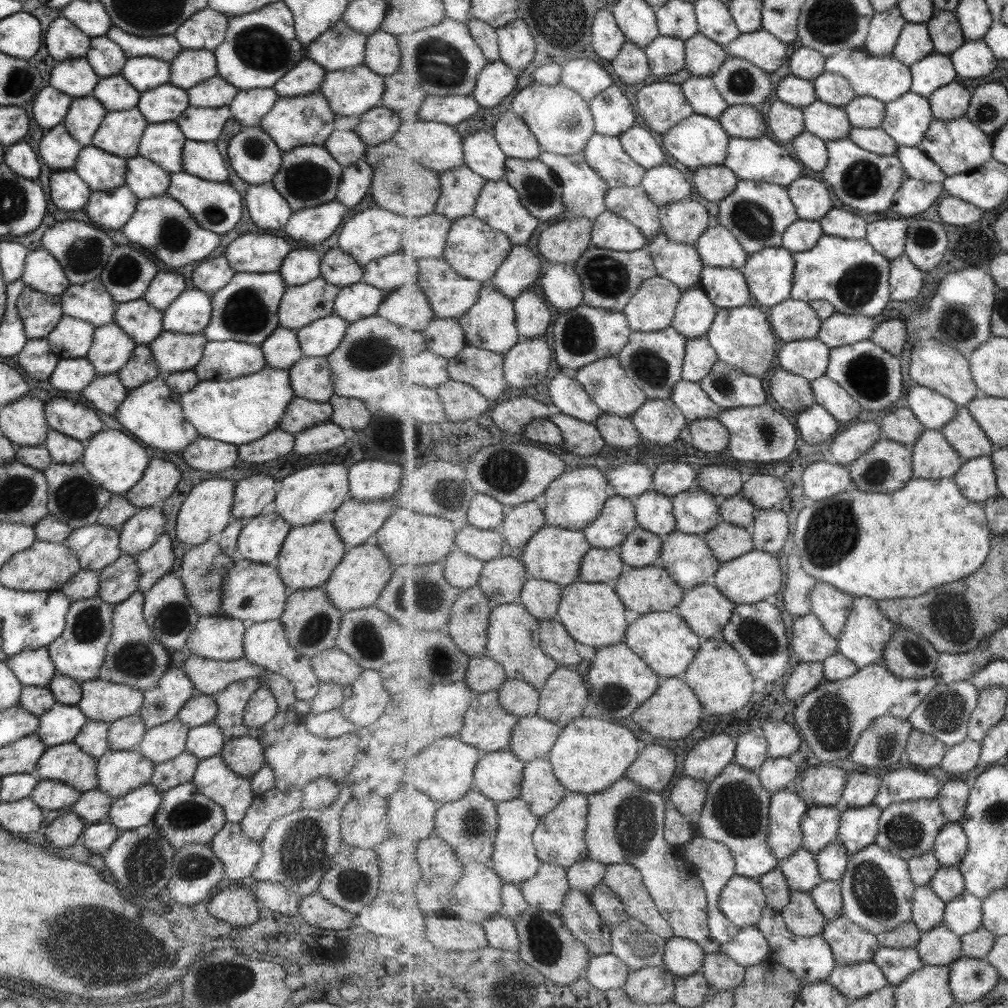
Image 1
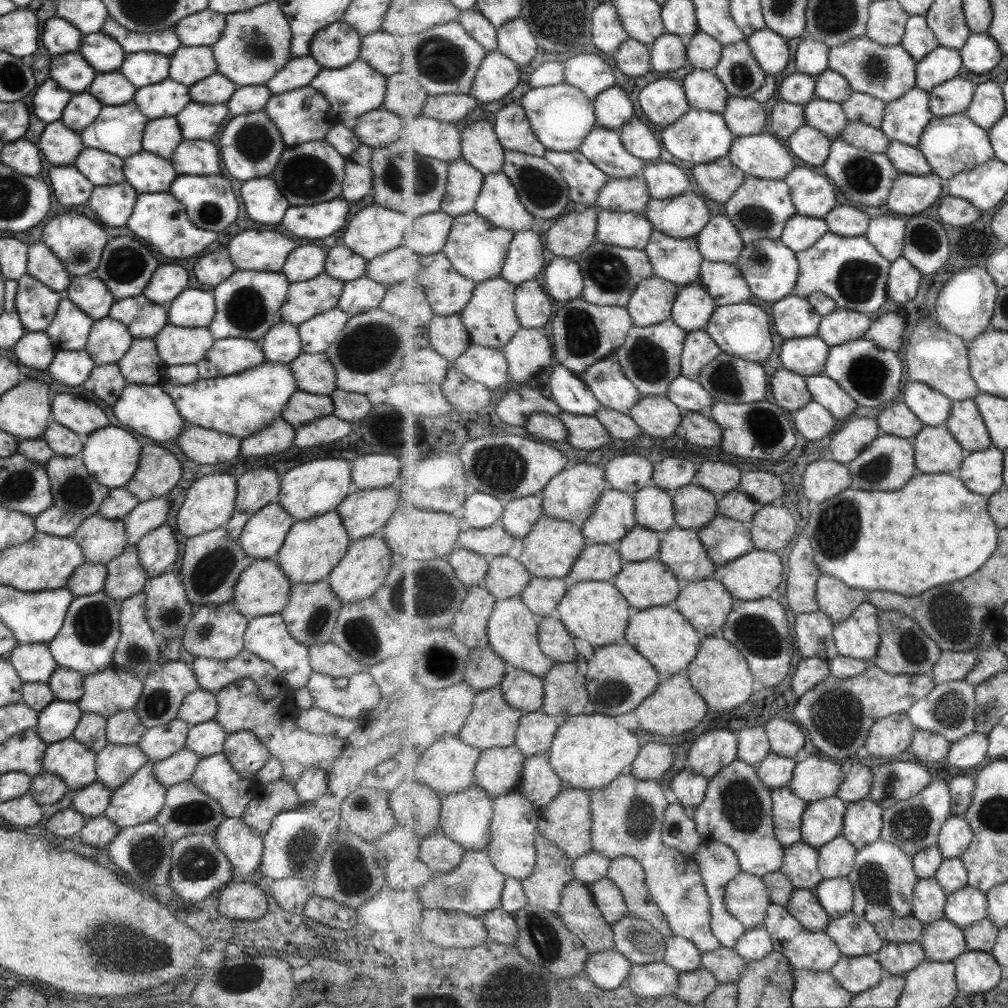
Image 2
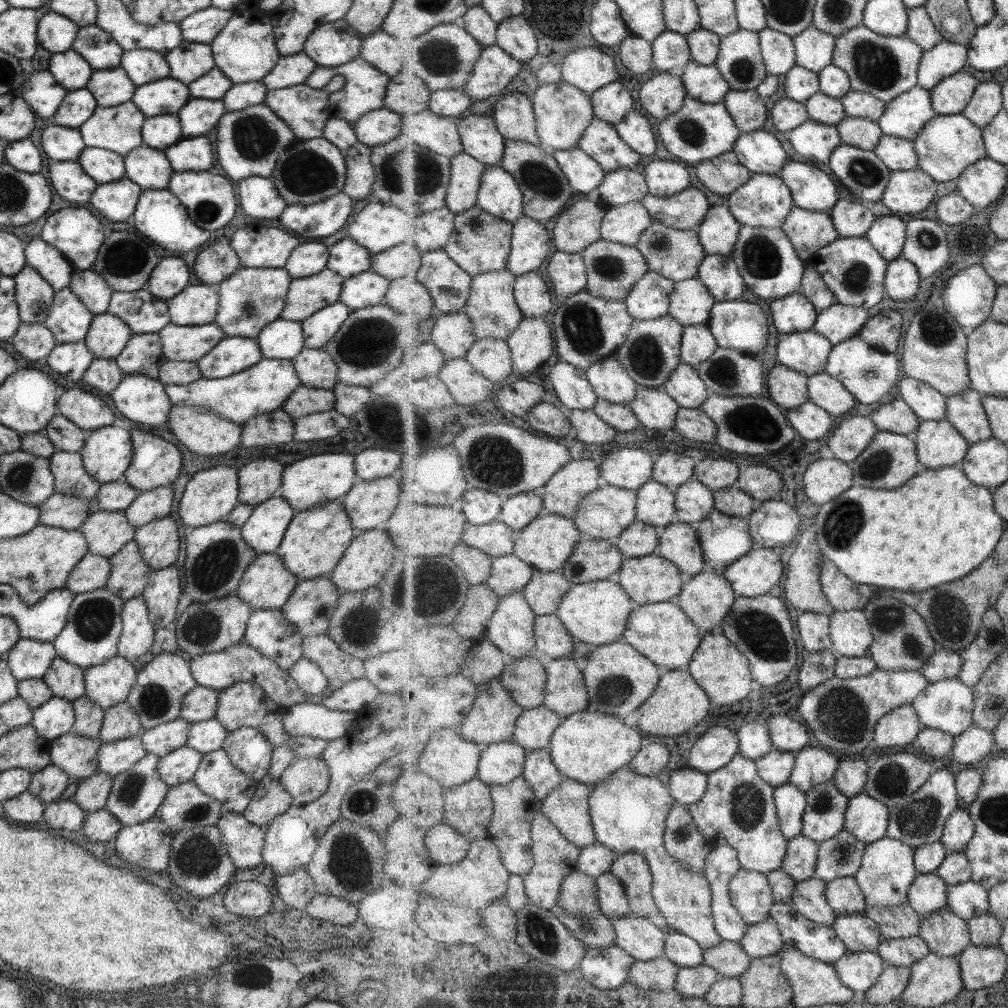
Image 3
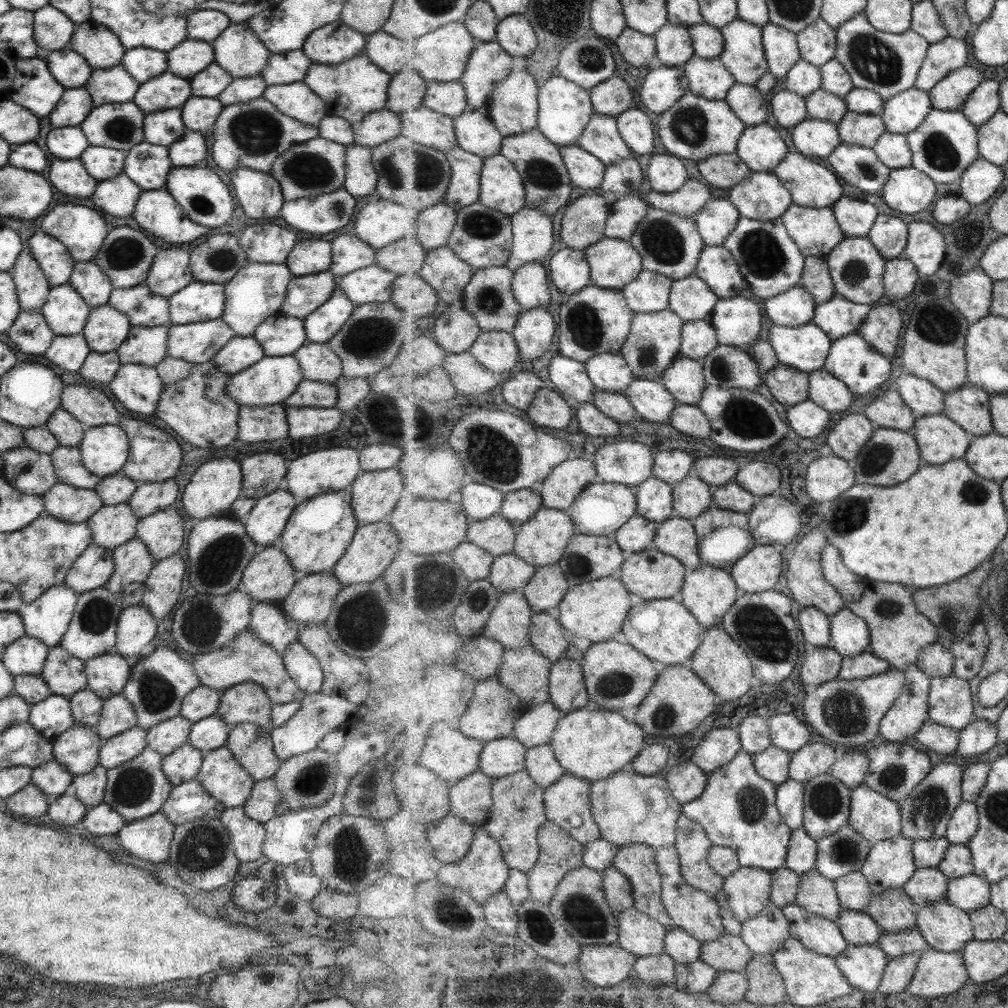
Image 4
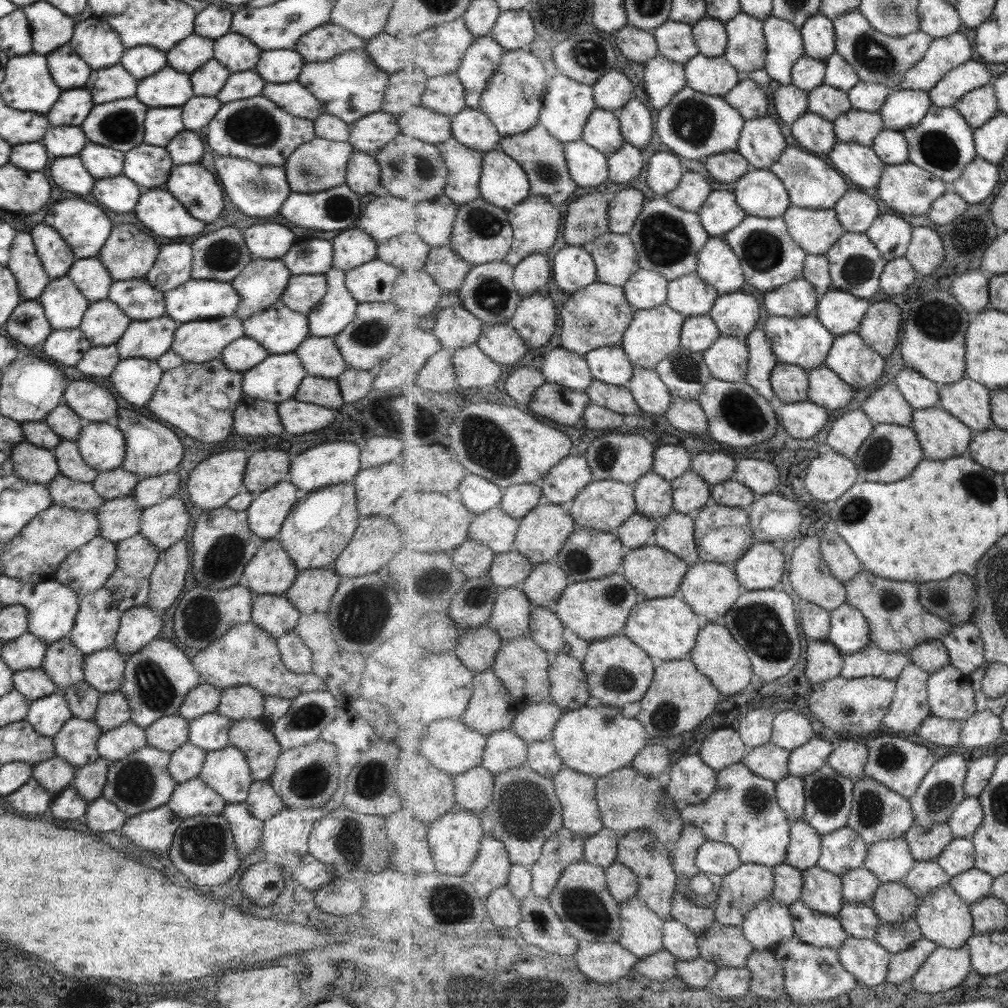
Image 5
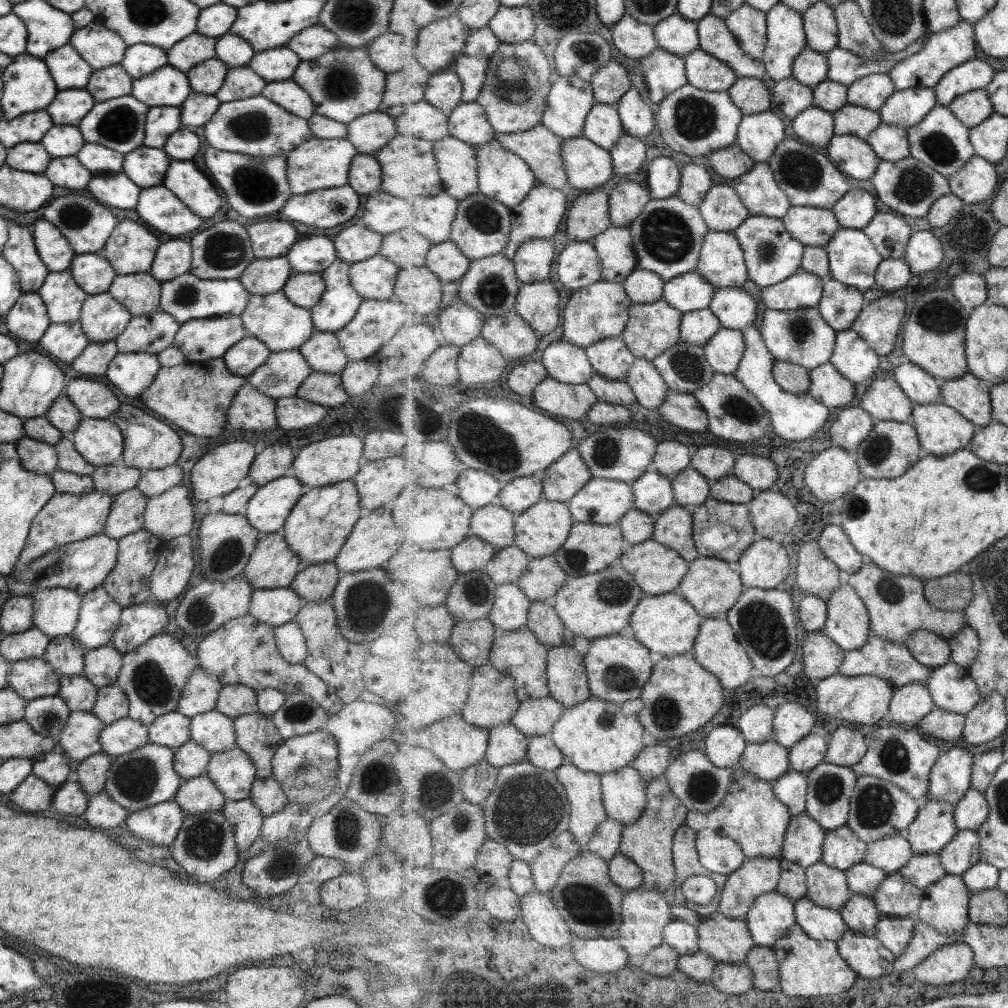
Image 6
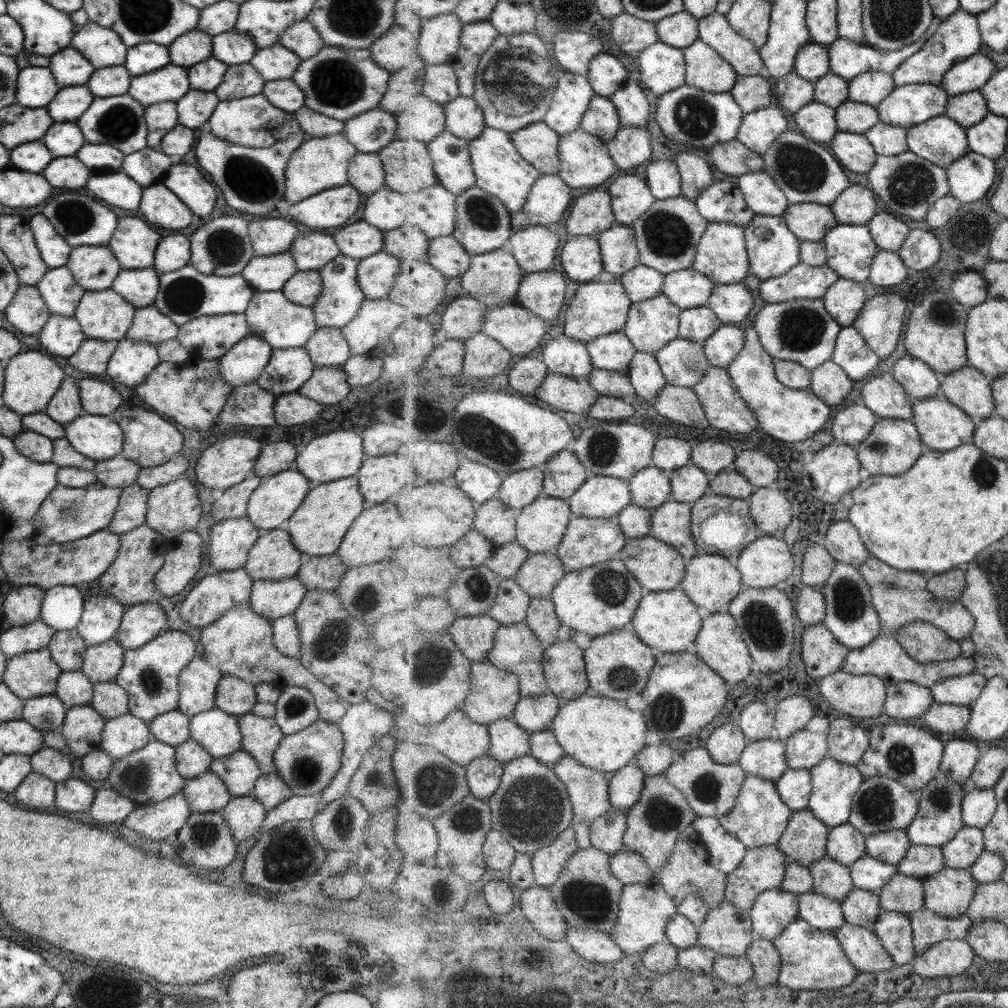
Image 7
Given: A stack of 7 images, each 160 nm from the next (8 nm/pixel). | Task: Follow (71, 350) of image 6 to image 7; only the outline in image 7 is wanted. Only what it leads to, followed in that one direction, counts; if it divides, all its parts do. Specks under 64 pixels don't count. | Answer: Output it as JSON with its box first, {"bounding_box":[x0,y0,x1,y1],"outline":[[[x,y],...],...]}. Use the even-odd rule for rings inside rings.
{"bounding_box":[35,315,86,358],"outline":[[[50,315],[35,340],[39,340],[47,352],[69,358],[86,338],[74,317]]]}

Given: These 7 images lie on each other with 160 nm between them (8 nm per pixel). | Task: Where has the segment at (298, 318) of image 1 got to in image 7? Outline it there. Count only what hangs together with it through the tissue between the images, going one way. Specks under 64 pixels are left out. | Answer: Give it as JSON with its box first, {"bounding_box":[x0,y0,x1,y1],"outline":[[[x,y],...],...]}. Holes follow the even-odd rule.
{"bounding_box":[280,271,321,307],"outline":[[[296,271],[286,280],[280,292],[287,301],[297,306],[311,307],[319,297],[321,288],[317,271]]]}

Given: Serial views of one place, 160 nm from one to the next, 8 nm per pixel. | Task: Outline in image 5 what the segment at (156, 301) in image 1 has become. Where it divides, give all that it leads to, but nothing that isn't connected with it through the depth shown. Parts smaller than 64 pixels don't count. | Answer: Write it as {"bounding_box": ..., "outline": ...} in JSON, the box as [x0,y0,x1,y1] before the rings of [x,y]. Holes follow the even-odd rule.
{"bounding_box":[143,244,191,293],"outline":[[[163,244],[158,247],[153,267],[143,280],[158,292],[167,293],[190,279],[191,264],[190,245]]]}

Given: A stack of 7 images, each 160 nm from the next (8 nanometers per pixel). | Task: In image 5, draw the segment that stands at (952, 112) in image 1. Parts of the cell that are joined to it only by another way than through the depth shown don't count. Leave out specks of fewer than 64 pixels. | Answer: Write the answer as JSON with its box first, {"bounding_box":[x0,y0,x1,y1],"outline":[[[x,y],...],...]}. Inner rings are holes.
{"bounding_box":[928,60,991,107],"outline":[[[971,60],[947,73],[928,93],[933,105],[954,107],[967,93],[991,84],[991,78],[991,72],[981,62]]]}

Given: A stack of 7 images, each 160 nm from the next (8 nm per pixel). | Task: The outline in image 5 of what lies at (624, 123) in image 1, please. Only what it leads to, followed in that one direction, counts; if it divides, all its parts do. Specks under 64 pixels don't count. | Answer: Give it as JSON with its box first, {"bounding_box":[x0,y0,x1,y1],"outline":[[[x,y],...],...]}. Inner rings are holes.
{"bounding_box":[594,69,633,112],"outline":[[[612,69],[594,84],[598,108],[617,112],[633,99],[633,82],[619,70]]]}

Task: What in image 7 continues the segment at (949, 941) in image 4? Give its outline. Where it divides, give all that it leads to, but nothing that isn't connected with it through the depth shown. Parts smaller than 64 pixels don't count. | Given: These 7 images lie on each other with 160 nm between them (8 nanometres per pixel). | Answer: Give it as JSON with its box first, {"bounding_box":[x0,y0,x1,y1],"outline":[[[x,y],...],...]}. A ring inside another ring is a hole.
{"bounding_box":[924,866,979,918],"outline":[[[947,866],[924,881],[925,907],[947,918],[960,916],[970,908],[979,885],[971,868]]]}

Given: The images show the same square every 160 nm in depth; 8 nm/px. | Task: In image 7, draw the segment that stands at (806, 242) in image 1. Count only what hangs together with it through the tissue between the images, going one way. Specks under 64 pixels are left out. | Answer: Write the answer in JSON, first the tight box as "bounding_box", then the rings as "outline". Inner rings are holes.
{"bounding_box":[783,202,838,241],"outline":[[[816,202],[789,204],[783,216],[791,232],[803,241],[823,241],[826,234],[838,225],[832,208]]]}

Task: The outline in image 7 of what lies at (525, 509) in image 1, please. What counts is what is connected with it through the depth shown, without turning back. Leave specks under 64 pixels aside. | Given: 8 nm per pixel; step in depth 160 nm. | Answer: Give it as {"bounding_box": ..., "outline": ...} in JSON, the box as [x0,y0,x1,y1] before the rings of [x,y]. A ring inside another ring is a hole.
{"bounding_box":[497,466,545,511],"outline":[[[542,466],[518,470],[510,475],[505,475],[497,497],[512,509],[519,511],[541,496],[544,481],[545,474]]]}

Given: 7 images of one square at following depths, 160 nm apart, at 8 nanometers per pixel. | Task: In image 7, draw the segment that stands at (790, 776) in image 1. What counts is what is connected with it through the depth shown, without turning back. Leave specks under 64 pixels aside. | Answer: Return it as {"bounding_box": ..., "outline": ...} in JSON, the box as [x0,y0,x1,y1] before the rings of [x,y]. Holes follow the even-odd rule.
{"bounding_box":[738,740,790,784],"outline":[[[777,740],[752,741],[738,763],[747,775],[761,777],[777,784],[790,769],[786,744]]]}

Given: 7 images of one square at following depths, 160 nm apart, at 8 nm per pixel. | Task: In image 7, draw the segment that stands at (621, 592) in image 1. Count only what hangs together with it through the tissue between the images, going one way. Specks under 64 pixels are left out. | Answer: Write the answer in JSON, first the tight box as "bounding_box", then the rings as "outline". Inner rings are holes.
{"bounding_box":[617,534,686,592],"outline":[[[652,534],[643,538],[629,538],[626,548],[617,555],[617,559],[626,564],[648,592],[677,589],[686,577],[686,558],[670,543],[663,542]]]}

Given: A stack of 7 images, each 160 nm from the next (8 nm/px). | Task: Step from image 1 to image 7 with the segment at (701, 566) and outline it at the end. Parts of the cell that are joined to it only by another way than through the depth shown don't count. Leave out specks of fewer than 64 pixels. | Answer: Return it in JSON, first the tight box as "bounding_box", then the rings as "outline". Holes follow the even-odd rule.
{"bounding_box":[652,498,699,560],"outline":[[[673,498],[654,509],[652,535],[674,546],[686,560],[699,555],[692,531],[692,507]]]}

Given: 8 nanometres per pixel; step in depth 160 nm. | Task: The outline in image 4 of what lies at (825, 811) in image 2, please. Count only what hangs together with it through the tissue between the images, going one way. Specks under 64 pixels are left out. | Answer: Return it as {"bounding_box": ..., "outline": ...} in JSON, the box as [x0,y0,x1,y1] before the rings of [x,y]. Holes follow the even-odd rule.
{"bounding_box":[804,772,853,839],"outline":[[[831,772],[804,784],[804,829],[815,839],[824,839],[849,825],[853,789]]]}

